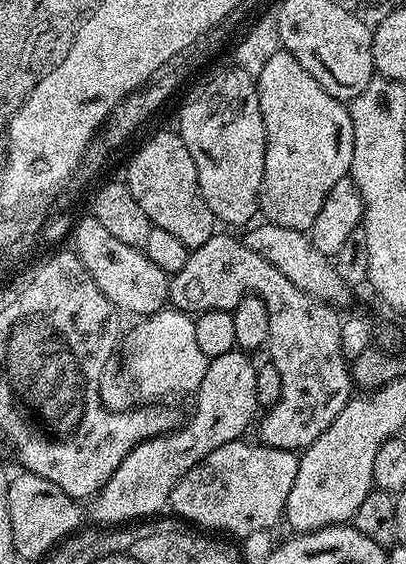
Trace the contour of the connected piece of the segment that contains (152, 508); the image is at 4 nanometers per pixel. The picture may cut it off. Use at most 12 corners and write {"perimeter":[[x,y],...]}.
{"perimeter":[[208,362],[195,416],[146,439],[90,500],[96,524],[131,525],[257,419],[256,364]]}

